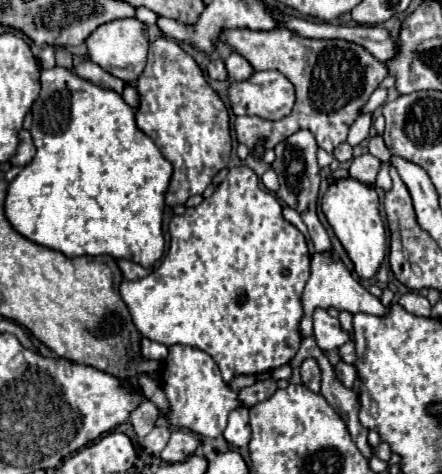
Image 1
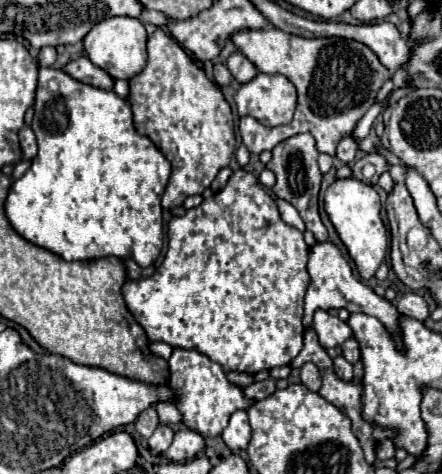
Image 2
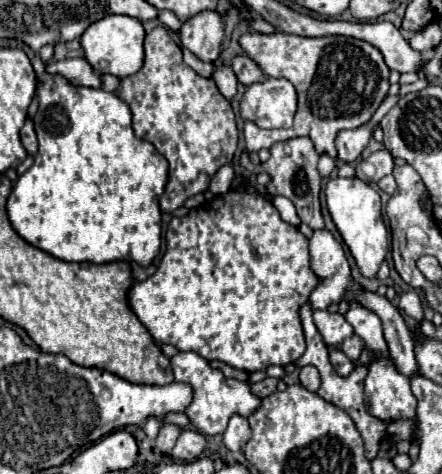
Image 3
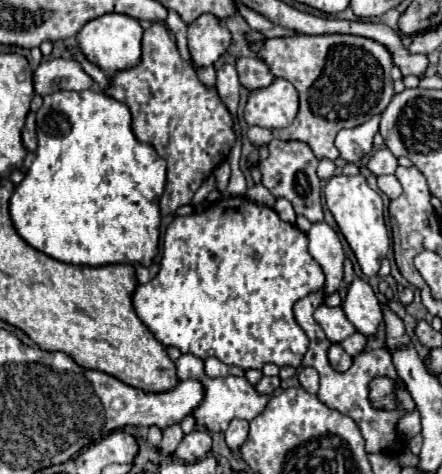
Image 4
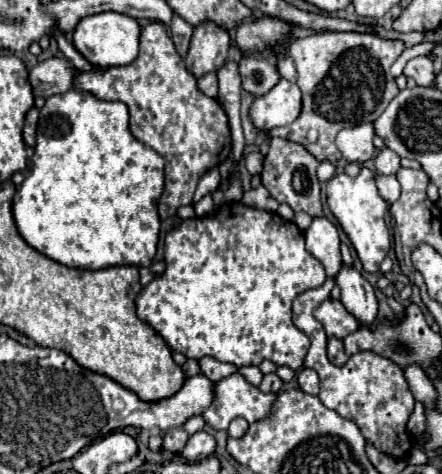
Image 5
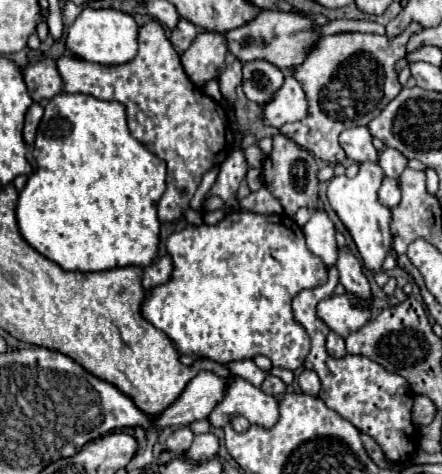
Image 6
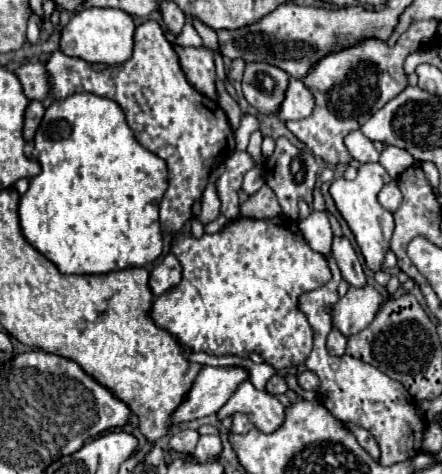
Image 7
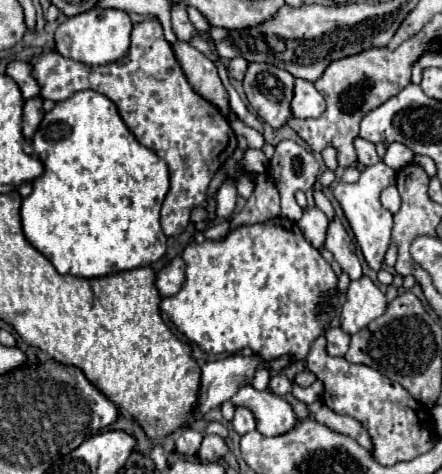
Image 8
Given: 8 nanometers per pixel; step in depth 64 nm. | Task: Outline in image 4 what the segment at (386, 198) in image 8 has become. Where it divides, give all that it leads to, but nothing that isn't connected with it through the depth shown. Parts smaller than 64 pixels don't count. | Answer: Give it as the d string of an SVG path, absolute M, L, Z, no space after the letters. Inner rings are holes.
M392 174L392 176L380 176L380 178L378 178L378 188L380 188L390 200L398 198L400 192L402 192L402 186L400 186L400 182L398 182L398 178L396 178L394 174Z

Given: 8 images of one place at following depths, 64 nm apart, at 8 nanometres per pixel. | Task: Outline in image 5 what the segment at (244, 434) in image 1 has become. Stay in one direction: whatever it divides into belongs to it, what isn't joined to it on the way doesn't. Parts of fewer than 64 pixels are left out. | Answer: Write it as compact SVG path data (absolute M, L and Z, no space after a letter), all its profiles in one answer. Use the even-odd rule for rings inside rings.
M236 418L228 426L228 436L230 438L240 438L240 436L244 436L246 430L248 430L248 422L244 418Z

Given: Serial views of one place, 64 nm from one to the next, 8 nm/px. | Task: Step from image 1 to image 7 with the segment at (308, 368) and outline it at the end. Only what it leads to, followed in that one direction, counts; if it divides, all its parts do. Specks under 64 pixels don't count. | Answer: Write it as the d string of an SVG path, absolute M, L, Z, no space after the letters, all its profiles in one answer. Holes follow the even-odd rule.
M304 370L304 372L298 374L298 384L300 384L300 388L304 388L304 390L318 390L320 380L318 380L318 376L316 376L314 372Z

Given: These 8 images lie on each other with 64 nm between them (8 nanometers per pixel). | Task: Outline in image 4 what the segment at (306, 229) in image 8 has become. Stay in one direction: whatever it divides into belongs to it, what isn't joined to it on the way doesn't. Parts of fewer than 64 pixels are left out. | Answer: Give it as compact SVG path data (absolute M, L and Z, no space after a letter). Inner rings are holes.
M326 222L312 224L312 228L308 232L308 240L310 240L310 246L308 246L310 254L320 264L320 268L326 276L322 294L330 296L330 294L338 292L338 288L344 280L344 250L342 250L342 244L340 244L336 232Z

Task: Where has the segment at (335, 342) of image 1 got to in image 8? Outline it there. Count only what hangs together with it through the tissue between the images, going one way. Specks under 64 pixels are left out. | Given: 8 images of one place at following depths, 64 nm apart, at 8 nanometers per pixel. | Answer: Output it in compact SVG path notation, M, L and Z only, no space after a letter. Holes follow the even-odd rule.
M362 276L360 280L350 282L346 302L342 302L340 310L340 328L344 328L346 334L356 334L382 316L386 304L384 292L370 278Z

